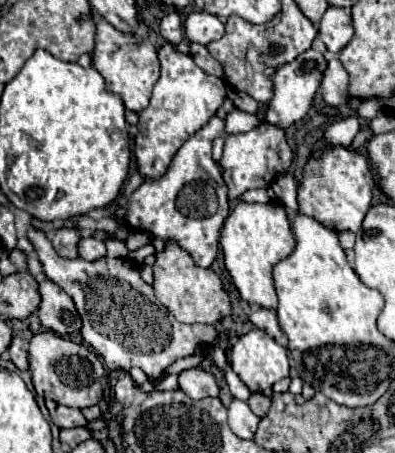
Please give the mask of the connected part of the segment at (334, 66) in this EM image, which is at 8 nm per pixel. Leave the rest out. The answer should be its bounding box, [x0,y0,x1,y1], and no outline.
[319,57,349,107]

